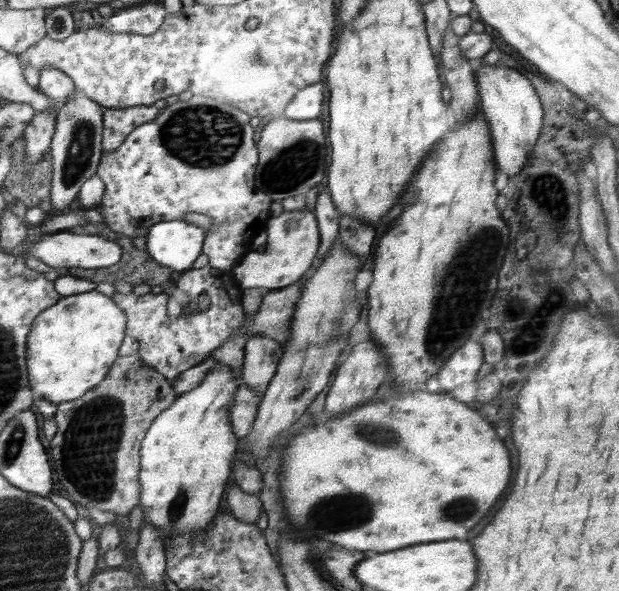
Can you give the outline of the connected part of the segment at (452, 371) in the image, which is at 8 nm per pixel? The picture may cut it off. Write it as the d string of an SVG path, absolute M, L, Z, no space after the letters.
M467 340L440 369L437 374L441 392L450 392L464 382L474 382L480 366L482 356L485 356L483 345L474 340Z

